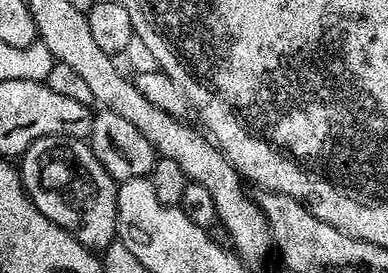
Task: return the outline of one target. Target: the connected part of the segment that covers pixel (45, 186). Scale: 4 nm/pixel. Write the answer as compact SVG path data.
M43 137L22 155L20 180L28 198L58 227L93 251L103 251L116 236L117 182L92 153L91 144L75 137Z

